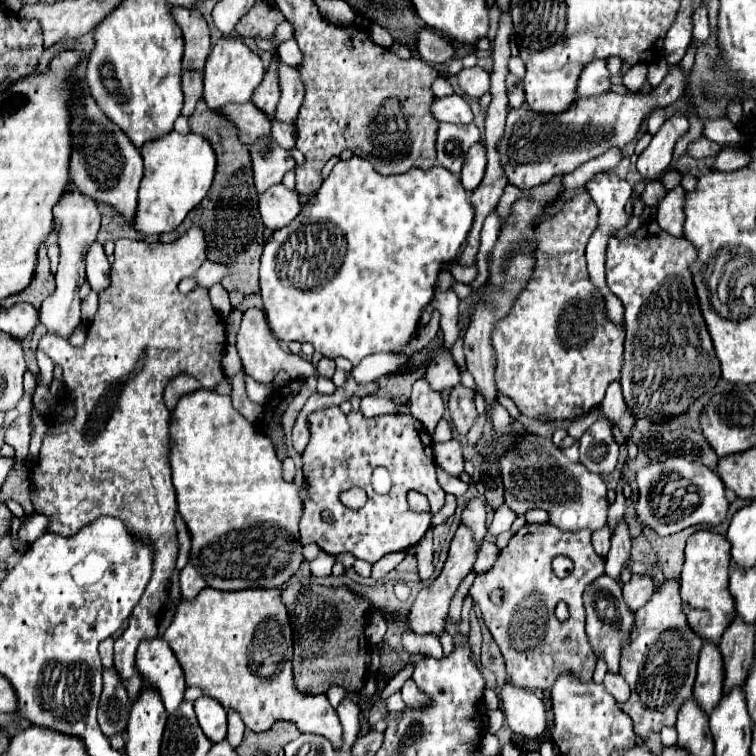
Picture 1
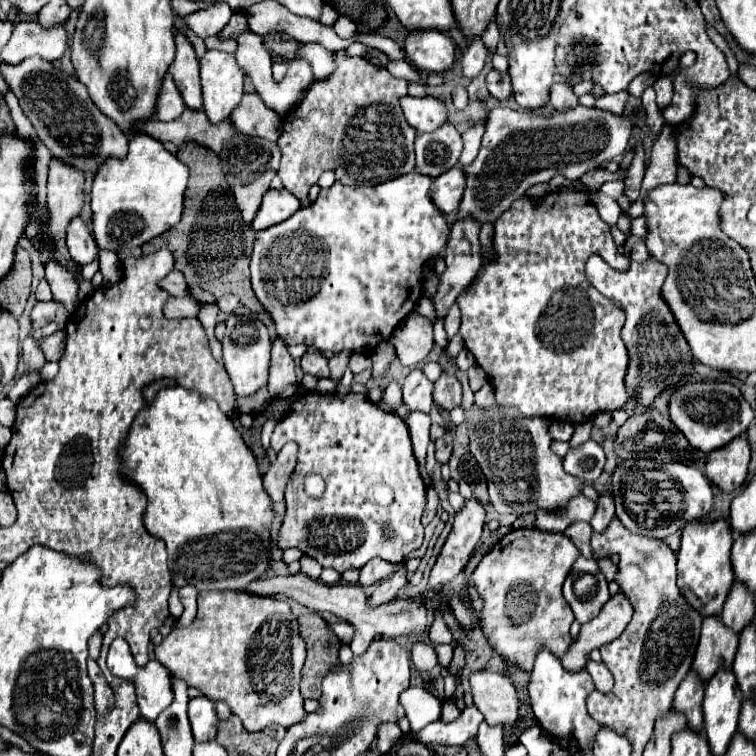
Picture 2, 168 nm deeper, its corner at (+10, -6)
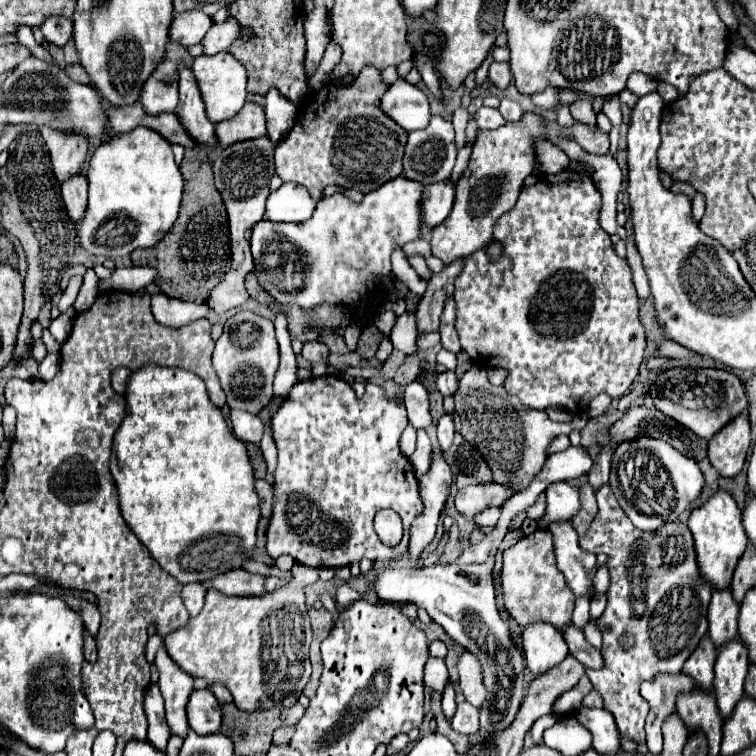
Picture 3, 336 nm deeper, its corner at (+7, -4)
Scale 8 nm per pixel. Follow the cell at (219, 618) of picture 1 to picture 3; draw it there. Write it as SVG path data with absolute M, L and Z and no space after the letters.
M294 565L290 581L272 593L252 595L252 597L228 597L216 589L206 593L206 605L202 613L188 619L188 623L170 635L166 635L164 645L168 655L192 677L202 677L210 683L224 683L232 697L234 705L240 711L258 711L258 709L284 709L292 705L302 693L304 685L310 679L310 657L308 647L312 641L312 629L308 621L308 607L304 589L318 581L318 569L308 569L304 565Z

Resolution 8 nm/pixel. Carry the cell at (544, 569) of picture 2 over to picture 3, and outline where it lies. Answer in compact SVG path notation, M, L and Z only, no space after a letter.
M538 529L536 533L526 535L514 547L504 551L502 593L504 607L520 627L528 625L528 621L548 621L562 629L572 619L574 593L568 589L560 569L556 569L552 535L546 529Z

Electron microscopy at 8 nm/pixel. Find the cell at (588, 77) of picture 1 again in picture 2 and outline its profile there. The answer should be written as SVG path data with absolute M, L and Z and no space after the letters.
M555 83L551 87L551 99L549 99L549 105L557 111L567 111L567 109L573 109L577 107L577 101L579 97L573 93L573 87L569 83Z

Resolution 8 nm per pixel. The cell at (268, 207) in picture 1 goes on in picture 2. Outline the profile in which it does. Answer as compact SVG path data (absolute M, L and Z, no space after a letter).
M269 189L263 197L263 203L253 219L253 229L263 231L267 227L273 227L277 223L283 223L289 219L297 209L301 207L301 201L291 195L287 189Z

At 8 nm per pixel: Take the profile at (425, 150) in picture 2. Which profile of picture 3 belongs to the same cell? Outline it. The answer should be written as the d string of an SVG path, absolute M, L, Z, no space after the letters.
M432 117L426 129L408 133L408 143L402 155L402 165L404 165L402 175L408 177L410 181L420 181L422 185L446 181L452 173L454 161L456 161L456 143L454 143L454 127L450 119Z

